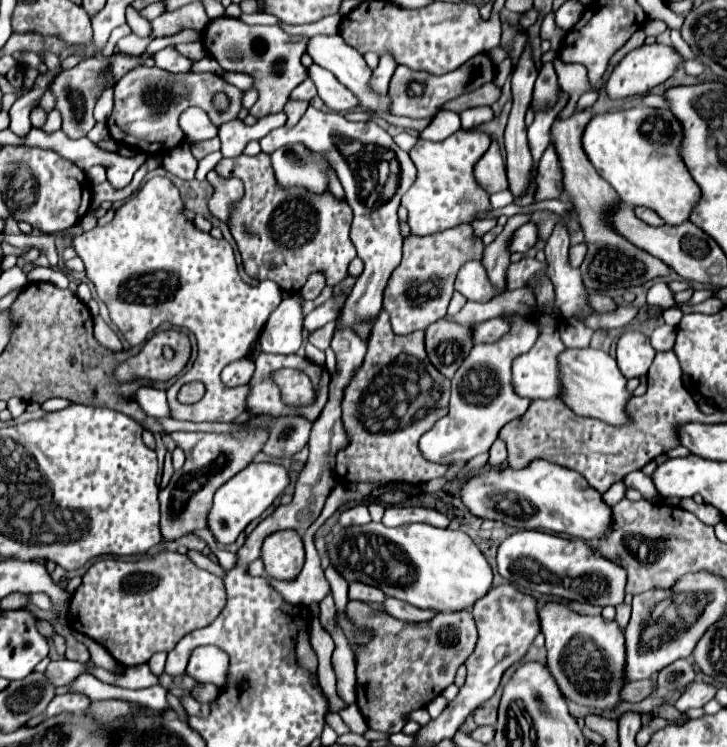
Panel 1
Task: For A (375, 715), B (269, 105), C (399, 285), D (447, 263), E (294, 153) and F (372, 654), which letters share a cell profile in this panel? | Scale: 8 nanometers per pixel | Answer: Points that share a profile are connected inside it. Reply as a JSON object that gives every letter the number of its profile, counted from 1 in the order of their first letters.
{"A":1,"B":2,"C":3,"D":3,"E":4,"F":1}

